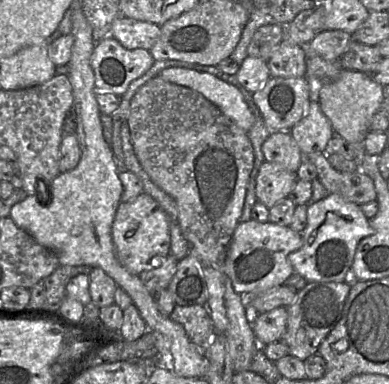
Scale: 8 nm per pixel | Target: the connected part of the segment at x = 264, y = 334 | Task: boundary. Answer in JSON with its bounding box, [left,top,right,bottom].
[252,307,287,344]

